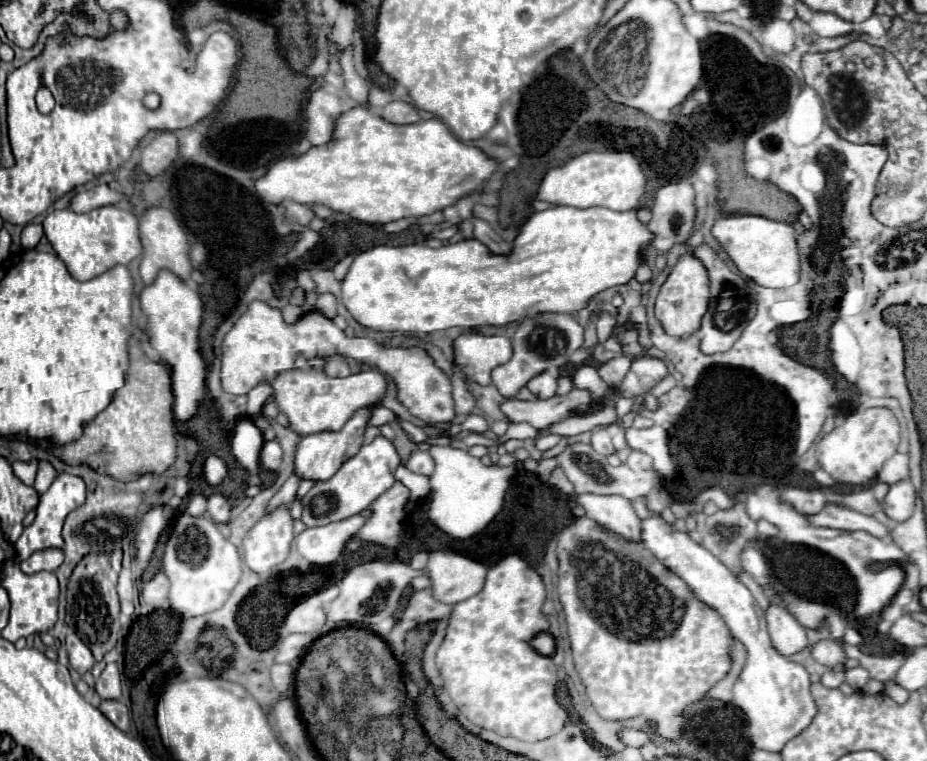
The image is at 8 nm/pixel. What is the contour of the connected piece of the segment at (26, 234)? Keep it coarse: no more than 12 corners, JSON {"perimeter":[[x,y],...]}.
{"perimeter":[[26,225],[22,231],[22,249],[34,249],[44,233],[40,227]]}

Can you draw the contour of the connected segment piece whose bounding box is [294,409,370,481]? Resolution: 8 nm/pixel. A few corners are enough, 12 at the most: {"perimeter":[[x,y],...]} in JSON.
{"perimeter":[[368,409],[300,439],[294,475],[328,481],[362,445]]}

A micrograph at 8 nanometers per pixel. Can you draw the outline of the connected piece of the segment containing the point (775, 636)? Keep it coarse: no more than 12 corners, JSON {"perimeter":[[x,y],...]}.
{"perimeter":[[770,605],[768,633],[780,655],[806,649],[806,631],[786,609]]}

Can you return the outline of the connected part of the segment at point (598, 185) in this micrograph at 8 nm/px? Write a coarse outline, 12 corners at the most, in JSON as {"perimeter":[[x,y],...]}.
{"perimeter":[[588,151],[550,169],[536,199],[630,211],[646,191],[632,151]]}

